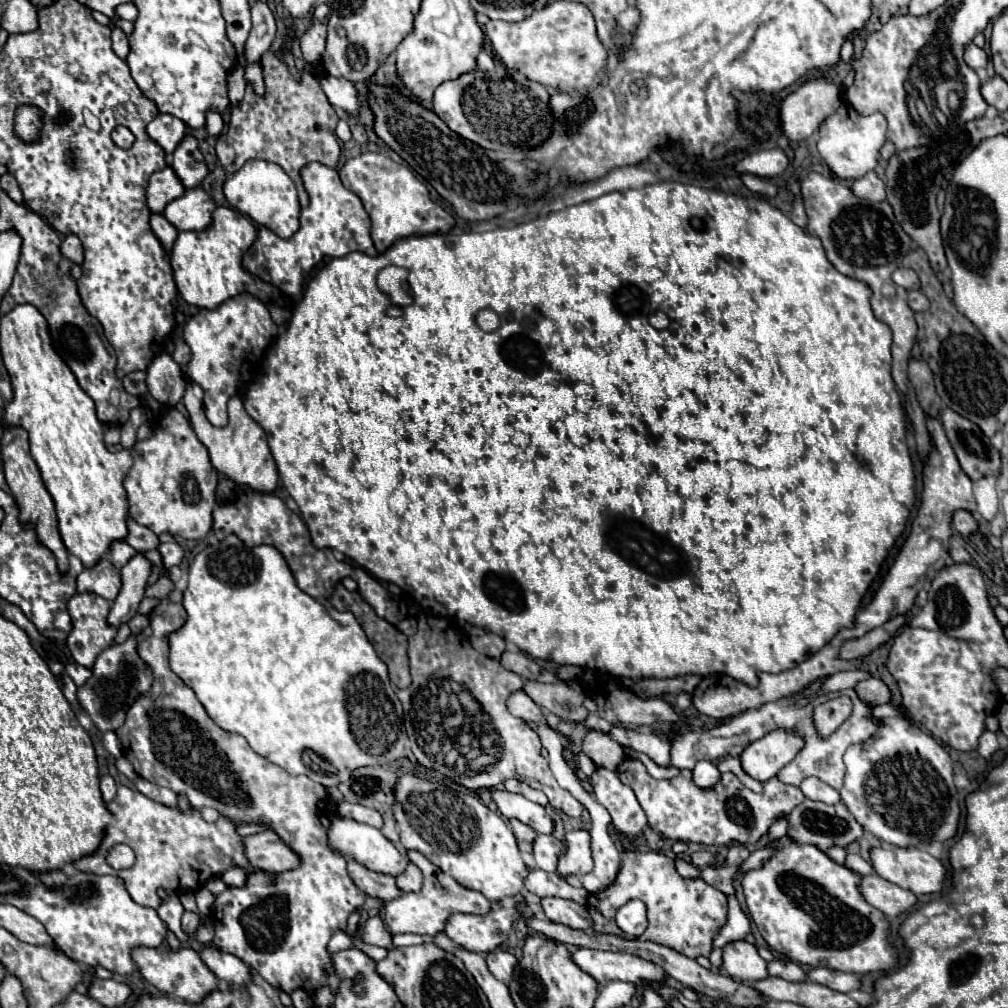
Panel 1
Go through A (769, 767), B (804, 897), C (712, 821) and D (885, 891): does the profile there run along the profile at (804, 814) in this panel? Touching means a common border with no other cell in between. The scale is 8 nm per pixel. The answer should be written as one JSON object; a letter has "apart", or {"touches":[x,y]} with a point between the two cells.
{"A":"apart","B":{"touches":[805,843]},"C":{"touches":[795,806]},"D":"apart"}

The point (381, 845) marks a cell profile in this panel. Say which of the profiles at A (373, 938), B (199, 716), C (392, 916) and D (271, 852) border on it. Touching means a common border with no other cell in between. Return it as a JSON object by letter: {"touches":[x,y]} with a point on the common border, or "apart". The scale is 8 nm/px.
{"A":"apart","B":{"touches":[328,840]},"C":{"touches":[405,856]},"D":"apart"}

